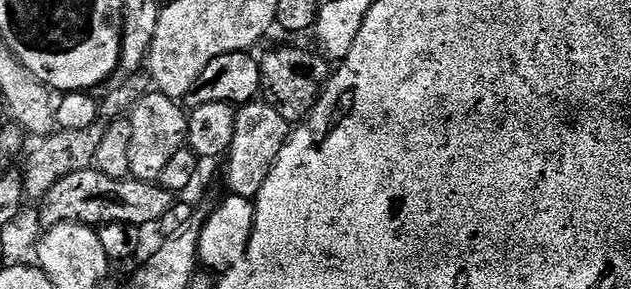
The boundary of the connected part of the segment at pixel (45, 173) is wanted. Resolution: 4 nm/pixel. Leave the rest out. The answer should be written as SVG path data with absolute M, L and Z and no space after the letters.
M135 73L127 76L116 89L112 90L99 104L99 117L88 129L84 130L59 130L47 136L28 157L24 169L22 168L23 187L25 194L35 201L45 198L52 186L72 173L91 170L93 168L96 150L101 138L107 132L109 122L123 118L133 110L135 104L145 96L151 88L151 80L144 73Z

